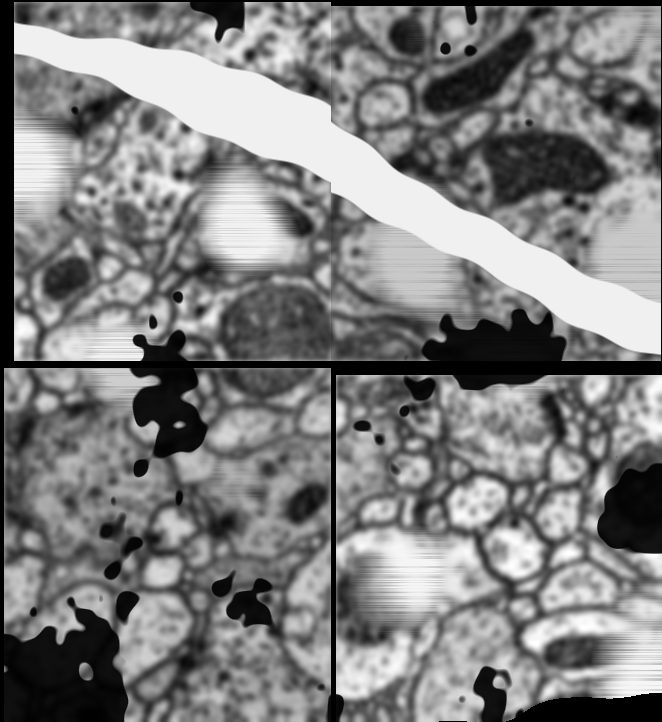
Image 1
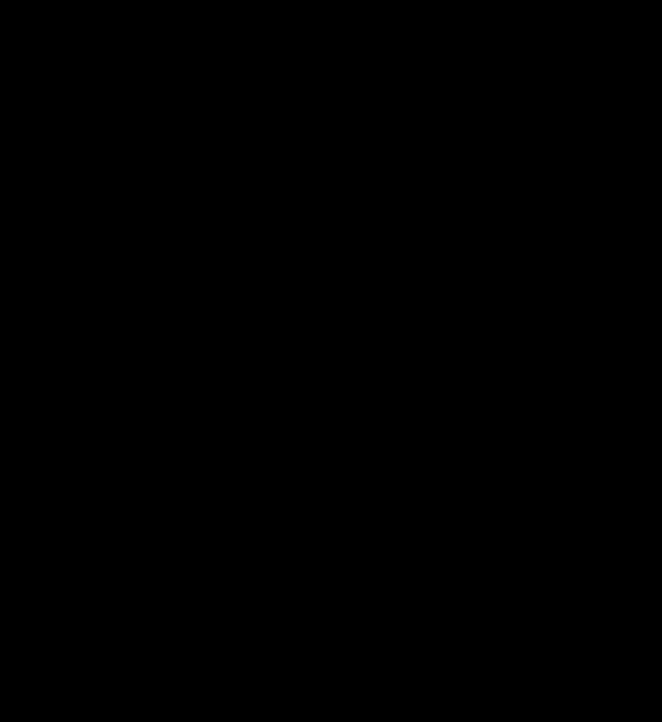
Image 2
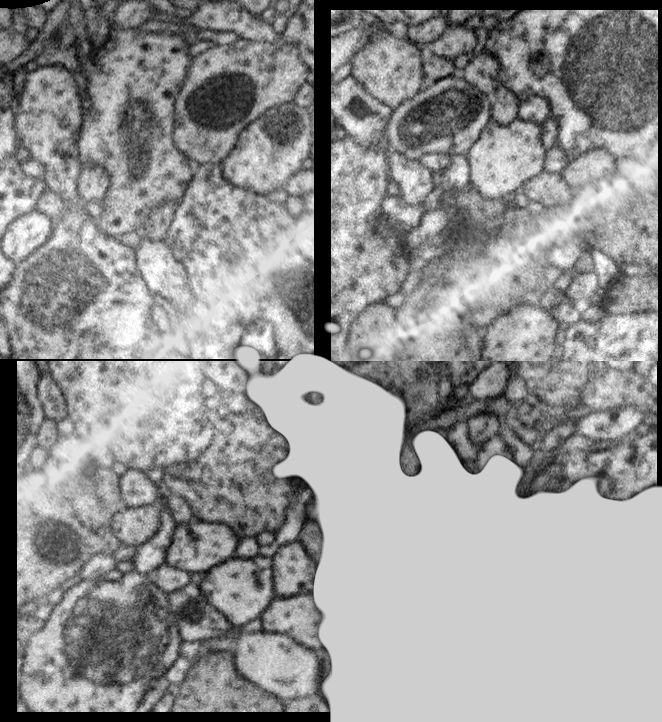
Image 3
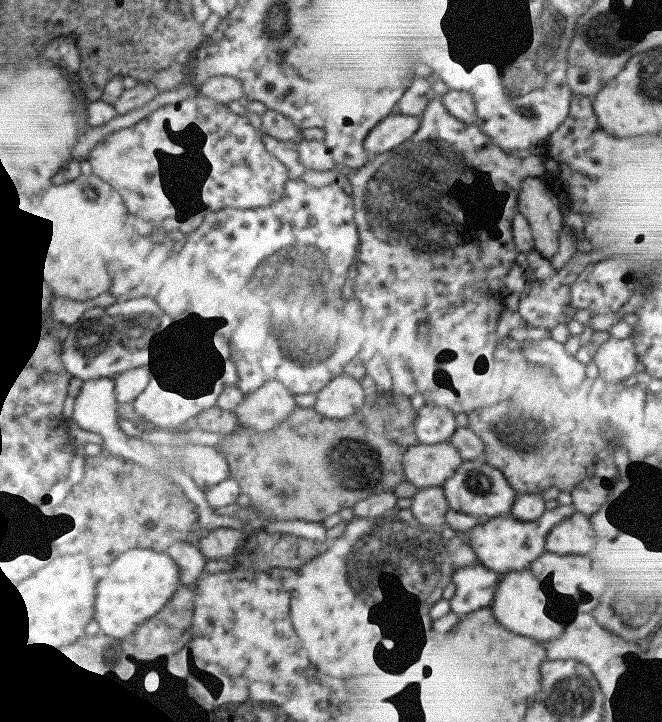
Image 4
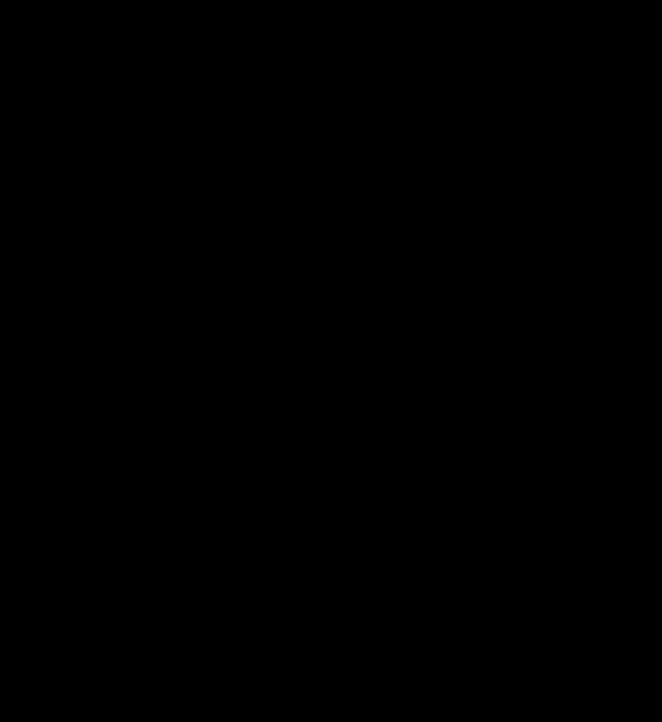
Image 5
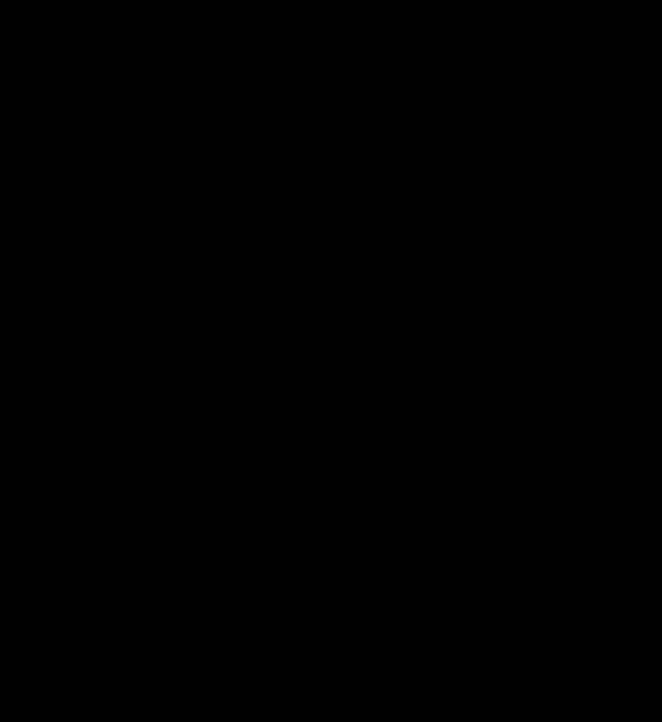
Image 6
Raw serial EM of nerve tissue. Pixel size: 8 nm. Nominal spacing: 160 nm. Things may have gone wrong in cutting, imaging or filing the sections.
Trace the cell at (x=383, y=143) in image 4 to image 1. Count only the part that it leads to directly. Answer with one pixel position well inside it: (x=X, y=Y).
(x=386, y=105)

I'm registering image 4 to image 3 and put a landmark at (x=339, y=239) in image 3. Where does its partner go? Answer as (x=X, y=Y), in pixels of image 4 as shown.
(x=15, y=434)

